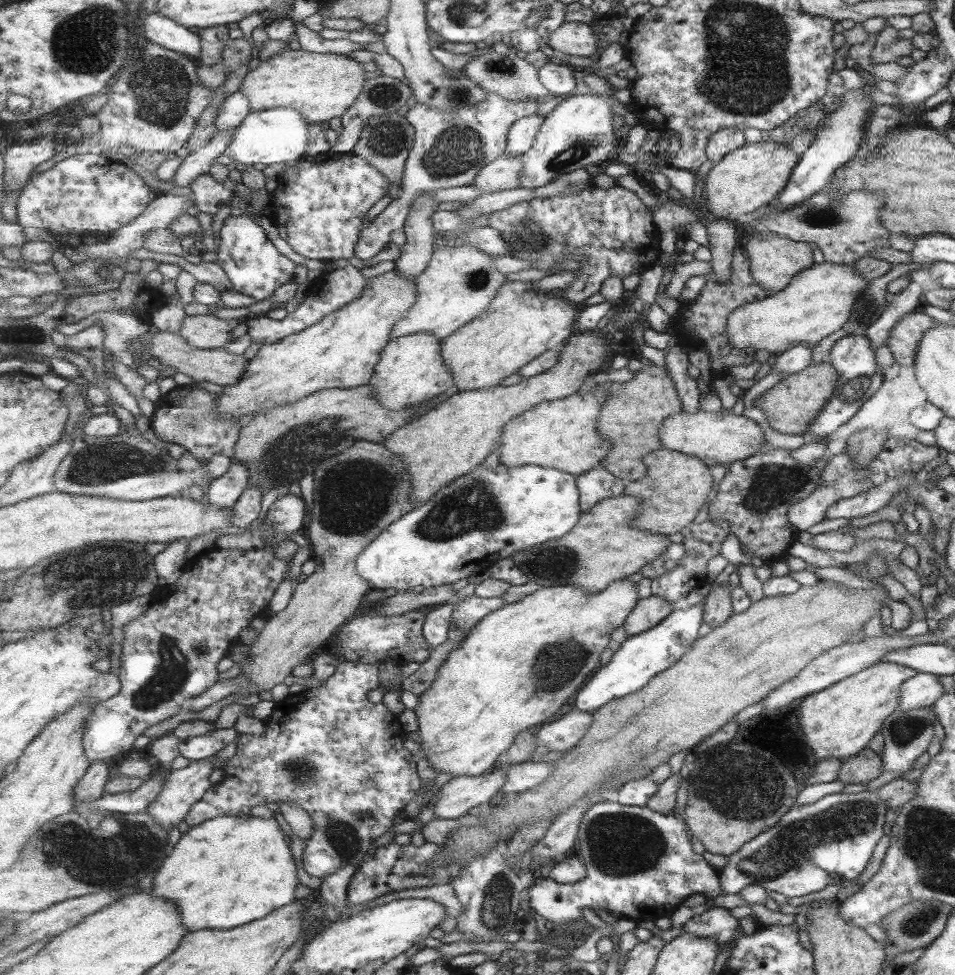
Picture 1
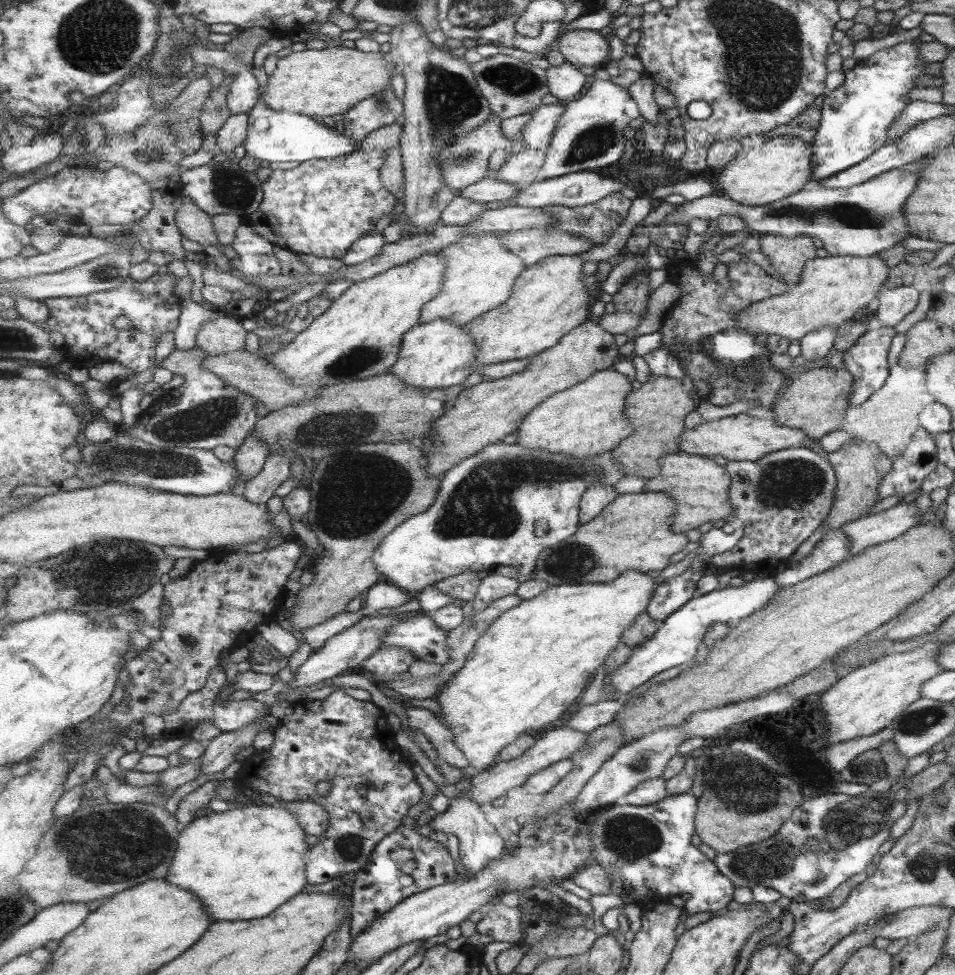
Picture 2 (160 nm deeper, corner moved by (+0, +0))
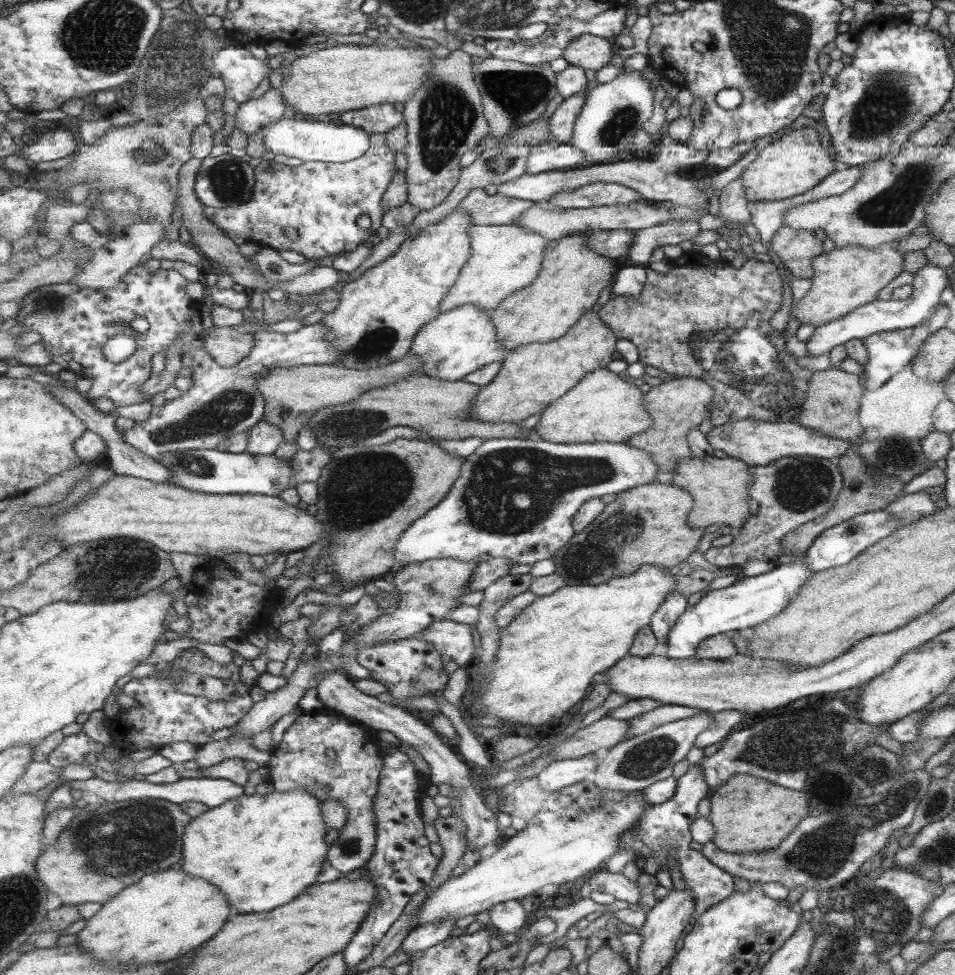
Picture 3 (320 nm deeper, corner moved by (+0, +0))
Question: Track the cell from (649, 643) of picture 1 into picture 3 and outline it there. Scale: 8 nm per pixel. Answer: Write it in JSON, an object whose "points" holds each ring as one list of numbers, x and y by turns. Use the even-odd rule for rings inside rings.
{"points":[[803,556,788,564,777,564,775,570,767,574,745,576,728,587,709,591,681,616,669,635,667,647,661,648,659,653,671,660,692,659,696,656,700,644,711,637,729,635,733,630,753,629,775,618,790,605,797,591,814,575,805,561,806,558]]}

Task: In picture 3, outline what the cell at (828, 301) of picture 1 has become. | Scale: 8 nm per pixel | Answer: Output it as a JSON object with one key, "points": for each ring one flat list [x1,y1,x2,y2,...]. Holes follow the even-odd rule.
{"points":[[891,240,876,247,849,245,816,256,812,260,812,285,808,288,808,295,792,302,789,315,797,318,800,325,812,324,817,327,876,300,881,288,885,288,904,270,904,254,896,247,898,242]]}

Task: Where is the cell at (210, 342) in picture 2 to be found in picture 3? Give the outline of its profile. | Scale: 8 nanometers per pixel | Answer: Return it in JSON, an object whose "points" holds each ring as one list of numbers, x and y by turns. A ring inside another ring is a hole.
{"points":[[221,326,216,331,203,336,204,349,220,365,226,368,245,360,256,345,256,336,243,334,237,327]]}

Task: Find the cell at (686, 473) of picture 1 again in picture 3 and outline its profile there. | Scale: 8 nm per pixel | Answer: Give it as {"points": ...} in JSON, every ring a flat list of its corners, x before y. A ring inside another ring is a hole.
{"points":[[729,456,725,458,708,457,707,460,698,457,684,458,678,462,678,469,673,474,673,483,685,490,689,489,689,492,692,492,695,497,696,506,689,517,689,524,693,528,704,529,713,526,713,524,724,524,733,530,740,530,752,518,749,493,750,484,754,480,754,468,744,460]]}

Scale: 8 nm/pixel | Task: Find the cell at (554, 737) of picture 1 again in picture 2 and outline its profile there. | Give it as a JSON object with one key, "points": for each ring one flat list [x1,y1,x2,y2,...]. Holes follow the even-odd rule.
{"points":[[601,699,591,706,580,707,567,726,581,732,591,733,600,726,611,724,623,709,625,709,623,701]]}

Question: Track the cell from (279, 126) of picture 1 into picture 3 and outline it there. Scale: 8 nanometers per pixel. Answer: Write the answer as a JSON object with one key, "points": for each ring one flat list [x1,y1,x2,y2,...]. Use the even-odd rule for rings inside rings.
{"points":[[281,119,262,128,266,132,265,142,269,158,283,154,289,158,300,159,303,163,349,163,365,156,365,152,371,148,370,134,365,129,351,125,335,125,315,119]]}

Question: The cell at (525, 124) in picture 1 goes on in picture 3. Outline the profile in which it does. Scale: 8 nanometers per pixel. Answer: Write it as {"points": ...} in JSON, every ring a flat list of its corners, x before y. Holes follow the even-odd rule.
{"points":[[591,85,585,87,580,93,575,96,566,98,555,109,552,117,550,131,554,134,552,140,558,143,570,143,576,122,580,114,583,112,587,99,590,95]]}

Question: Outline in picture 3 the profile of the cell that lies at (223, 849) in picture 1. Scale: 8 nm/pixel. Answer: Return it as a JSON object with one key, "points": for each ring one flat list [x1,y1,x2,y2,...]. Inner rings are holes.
{"points":[[297,787,289,792,274,790,264,795,243,795,220,807,209,809,195,817,186,828,185,872,221,886,231,904,235,902,235,908,243,910,245,914,263,910,269,912,289,904,318,882,327,860,331,844,327,844,323,838,327,836,330,826,324,819,323,805,324,802,313,796,307,788]]}

